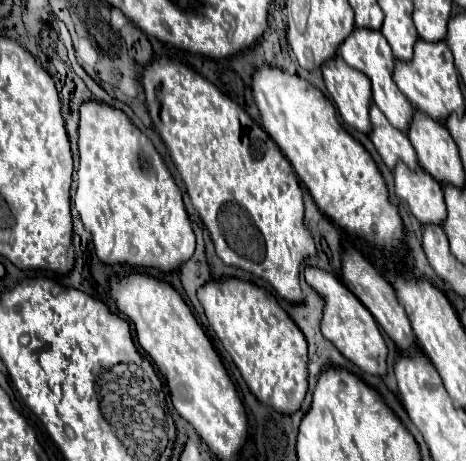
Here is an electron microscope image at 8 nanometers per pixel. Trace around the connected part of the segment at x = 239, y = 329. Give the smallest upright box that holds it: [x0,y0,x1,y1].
[198,278,308,412]

